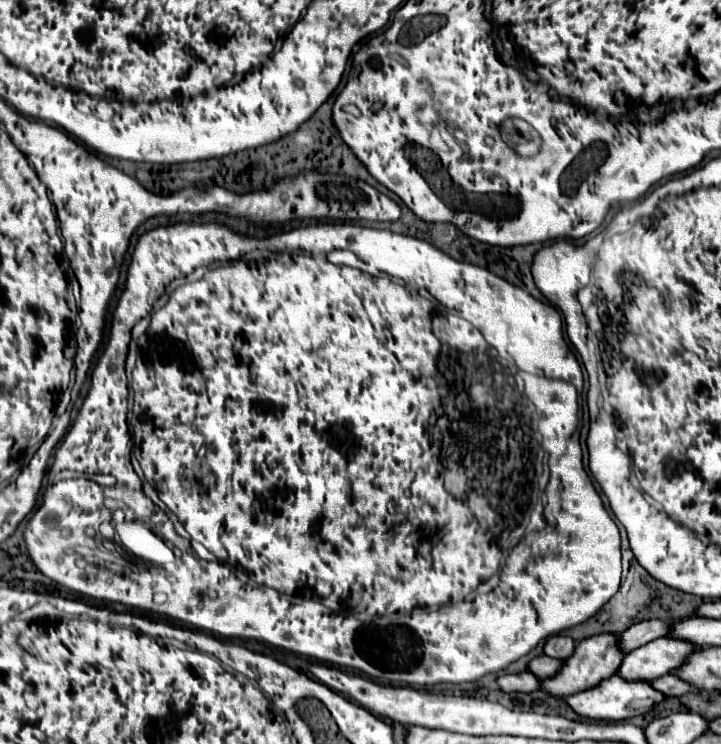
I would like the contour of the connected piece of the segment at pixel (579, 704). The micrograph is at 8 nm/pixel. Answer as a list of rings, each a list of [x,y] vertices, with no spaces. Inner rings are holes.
[[[615,673],[607,681],[601,681],[599,685],[591,687],[591,689],[569,695],[567,703],[573,707],[573,711],[577,711],[583,717],[603,719],[603,721],[623,721],[623,719],[631,719],[635,715],[643,715],[643,713],[651,711],[653,705],[661,703],[663,699],[667,699],[667,697],[663,693],[657,693],[657,689],[653,689],[651,683],[647,683],[647,681],[625,681],[623,677],[619,677]]]

